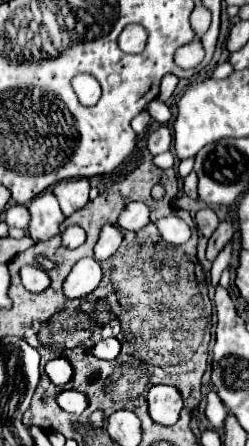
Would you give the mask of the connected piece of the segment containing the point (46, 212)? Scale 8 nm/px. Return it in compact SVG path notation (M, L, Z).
M43 191L41 195L37 195L27 205L27 209L31 213L29 235L33 241L47 241L59 233L59 225L63 223L65 217L51 191Z

